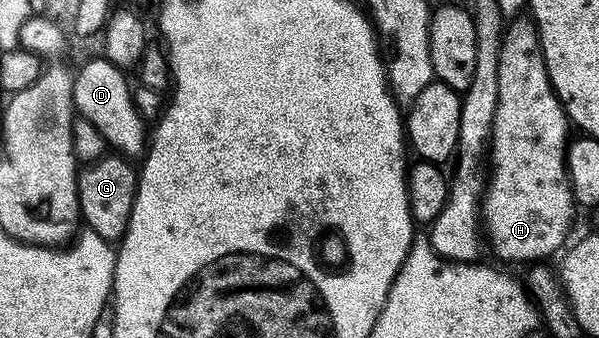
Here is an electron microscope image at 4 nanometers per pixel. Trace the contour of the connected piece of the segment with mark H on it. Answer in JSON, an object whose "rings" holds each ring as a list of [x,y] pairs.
{"rings":[[[530,19],[515,21],[506,26],[500,43],[499,74],[497,75],[496,115],[492,121],[489,142],[491,179],[486,182],[481,196],[481,229],[485,241],[503,261],[539,263],[564,248],[563,240],[571,229],[577,206],[571,193],[571,180],[567,174],[567,147],[569,122],[563,104],[551,86],[541,51],[539,33]]]}

